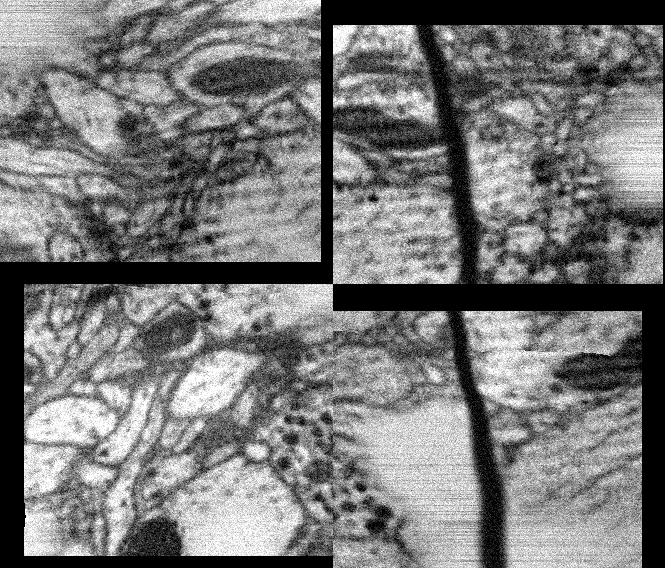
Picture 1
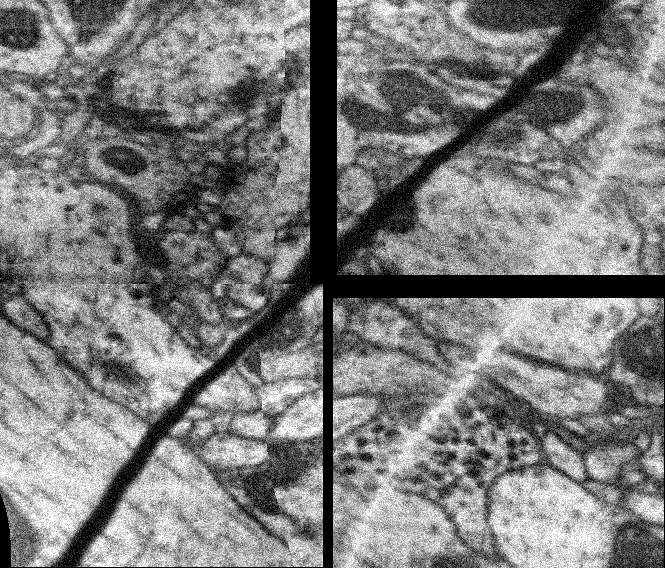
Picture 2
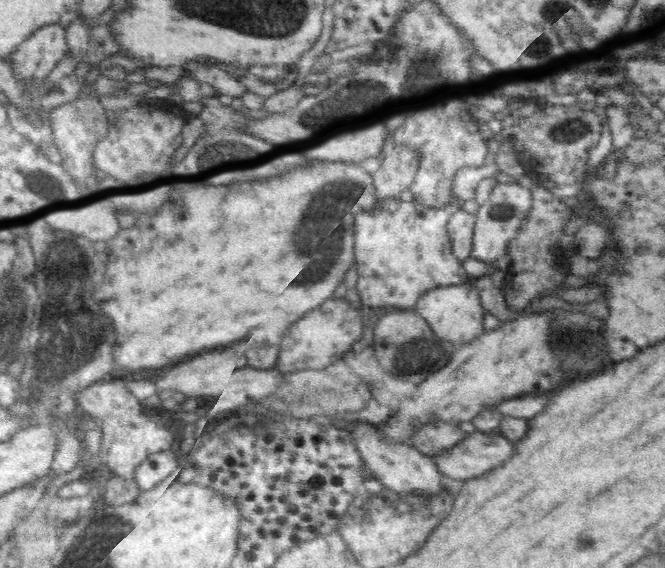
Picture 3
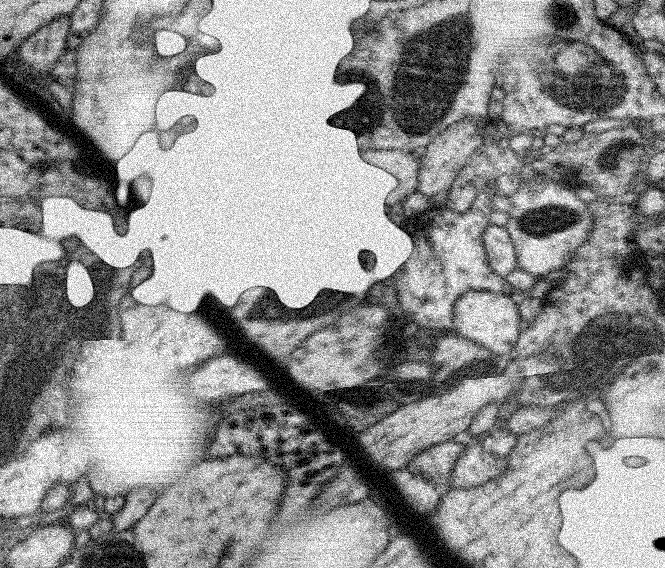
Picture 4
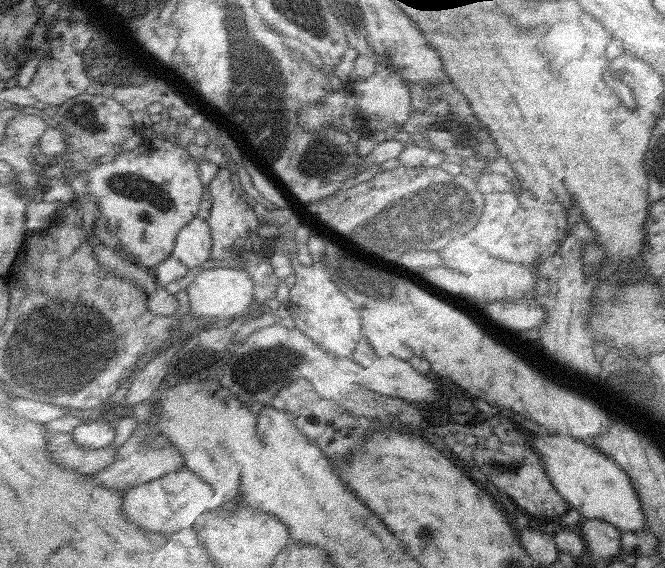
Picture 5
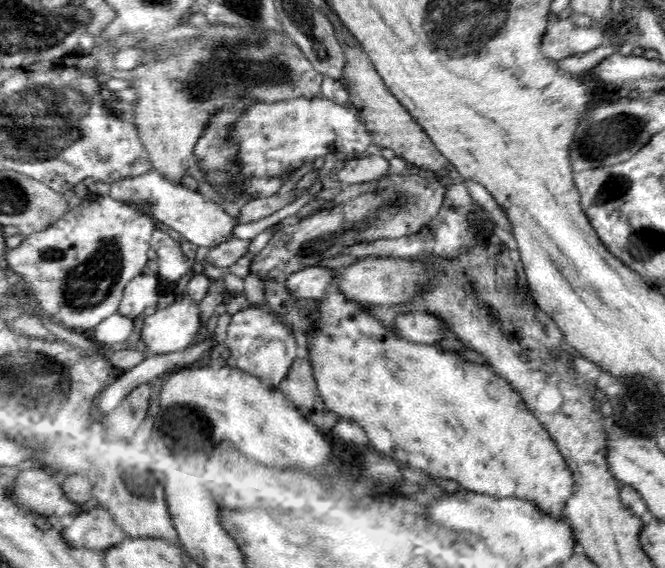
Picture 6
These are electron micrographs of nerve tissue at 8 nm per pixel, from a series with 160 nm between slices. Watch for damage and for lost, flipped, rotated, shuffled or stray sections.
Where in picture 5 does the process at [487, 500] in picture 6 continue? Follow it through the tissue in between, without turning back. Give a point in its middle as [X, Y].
[597, 488]

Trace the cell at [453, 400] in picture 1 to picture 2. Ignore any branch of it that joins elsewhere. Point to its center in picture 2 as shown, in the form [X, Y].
[273, 397]

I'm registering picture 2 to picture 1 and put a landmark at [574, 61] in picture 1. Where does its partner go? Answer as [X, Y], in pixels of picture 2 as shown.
[186, 92]

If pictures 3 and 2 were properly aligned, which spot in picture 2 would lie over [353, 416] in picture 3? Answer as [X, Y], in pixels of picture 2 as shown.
[341, 403]

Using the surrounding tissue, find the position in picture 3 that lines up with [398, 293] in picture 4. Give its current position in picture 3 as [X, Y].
[365, 277]

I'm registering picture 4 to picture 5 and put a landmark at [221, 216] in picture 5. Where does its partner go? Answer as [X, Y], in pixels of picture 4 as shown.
[468, 224]

